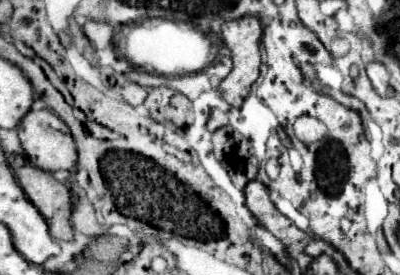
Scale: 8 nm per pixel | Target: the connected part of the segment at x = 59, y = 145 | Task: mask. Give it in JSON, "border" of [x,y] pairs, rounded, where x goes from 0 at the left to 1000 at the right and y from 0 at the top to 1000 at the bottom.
{"border":[[[73,400],[48,451],[48,509],[73,589],[103,618],[183,618],[193,604],[193,531],[173,458],[128,400]]]}

